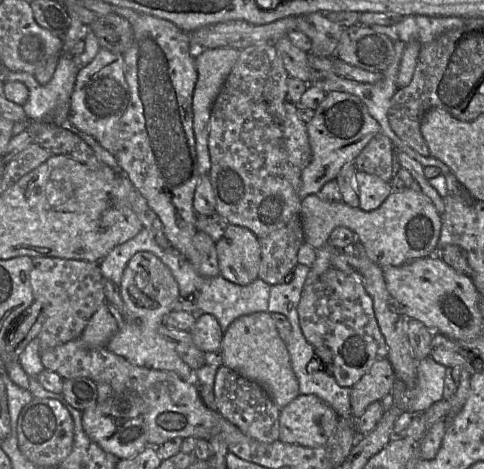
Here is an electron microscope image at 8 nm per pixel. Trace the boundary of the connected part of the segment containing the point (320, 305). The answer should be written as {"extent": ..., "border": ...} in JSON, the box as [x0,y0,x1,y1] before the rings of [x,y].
{"extent":[297,266,388,388],"border":[[[331,266],[310,286],[304,286],[297,307],[299,323],[306,340],[315,347],[326,347],[333,354],[331,375],[341,387],[352,388],[378,360],[387,358],[388,349],[359,273],[346,274]]]}

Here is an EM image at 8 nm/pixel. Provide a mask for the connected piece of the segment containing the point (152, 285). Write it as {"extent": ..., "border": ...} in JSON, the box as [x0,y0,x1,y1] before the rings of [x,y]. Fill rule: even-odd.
{"extent":[106,252,195,384],"border":[[[137,252],[128,262],[118,286],[126,308],[126,317],[106,349],[124,357],[135,366],[171,371],[182,380],[195,384],[195,374],[179,357],[172,344],[158,333],[158,327],[173,302],[180,296],[178,285],[169,268],[154,254]]]}

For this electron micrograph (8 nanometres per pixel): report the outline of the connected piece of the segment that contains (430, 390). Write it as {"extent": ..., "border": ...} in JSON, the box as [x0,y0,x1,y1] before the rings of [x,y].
{"extent":[408,356,446,412],"border":[[[430,356],[417,361],[418,385],[409,400],[408,412],[424,412],[443,399],[446,368]]]}

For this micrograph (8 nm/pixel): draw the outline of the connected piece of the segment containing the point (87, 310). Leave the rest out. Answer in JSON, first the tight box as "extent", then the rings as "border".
{"extent":[30,257,106,353],"border":[[[33,257],[30,272],[30,284],[35,300],[42,305],[44,322],[38,336],[40,353],[43,349],[54,348],[81,337],[86,325],[93,314],[106,302],[104,293],[104,276],[98,263],[87,261],[63,259],[56,257]]]}

